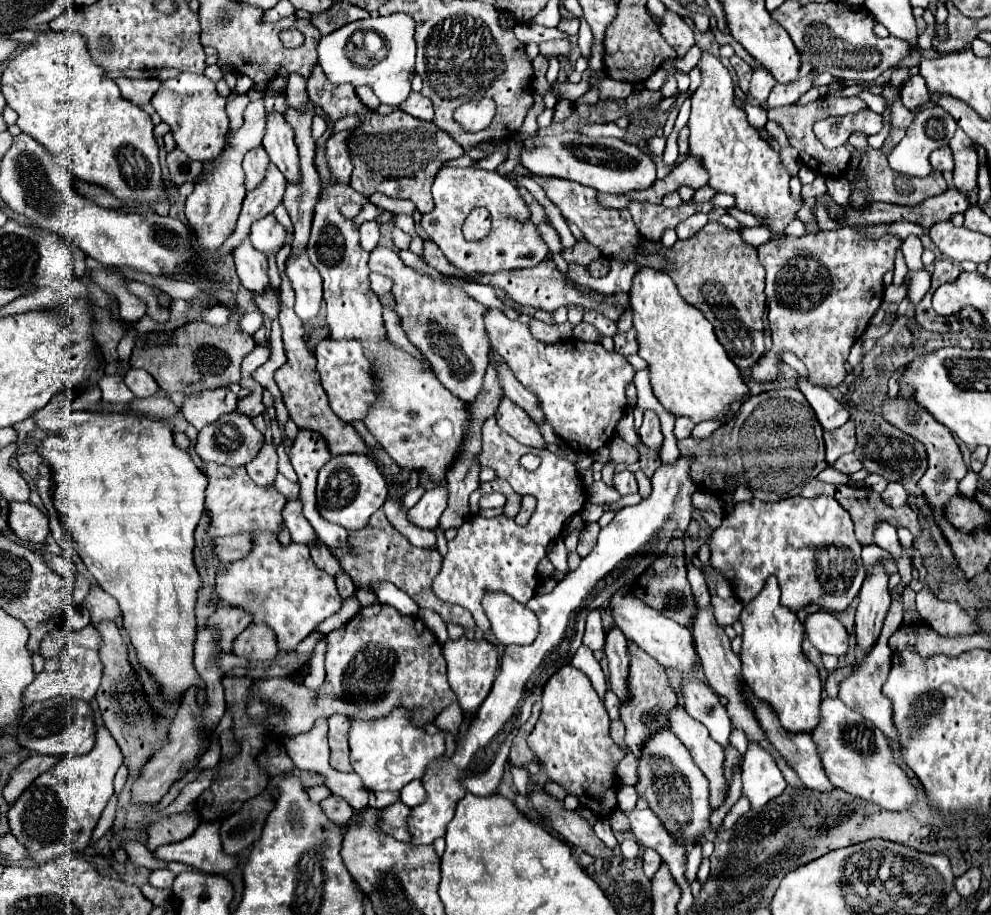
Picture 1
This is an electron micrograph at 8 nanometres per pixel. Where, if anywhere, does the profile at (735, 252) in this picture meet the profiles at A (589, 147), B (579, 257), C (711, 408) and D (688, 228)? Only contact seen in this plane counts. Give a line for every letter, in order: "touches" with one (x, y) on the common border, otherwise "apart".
A: touches (570, 180)
B: touches (595, 246)
C: touches (699, 310)
D: touches (695, 233)

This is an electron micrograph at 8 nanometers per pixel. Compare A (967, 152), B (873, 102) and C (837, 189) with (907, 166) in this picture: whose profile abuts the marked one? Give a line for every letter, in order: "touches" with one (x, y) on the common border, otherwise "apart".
A: touches (952, 136)
B: apart
C: apart

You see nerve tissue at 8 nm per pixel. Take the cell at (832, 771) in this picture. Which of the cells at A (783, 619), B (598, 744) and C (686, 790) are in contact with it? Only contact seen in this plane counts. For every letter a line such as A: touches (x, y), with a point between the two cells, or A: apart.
A: touches (820, 714)
B: apart
C: apart

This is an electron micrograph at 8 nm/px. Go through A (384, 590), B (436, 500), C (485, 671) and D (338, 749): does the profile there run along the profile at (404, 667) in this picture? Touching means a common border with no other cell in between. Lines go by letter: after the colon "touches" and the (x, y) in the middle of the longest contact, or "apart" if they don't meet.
A: touches (397, 608)
B: apart
C: touches (446, 673)
D: touches (339, 714)

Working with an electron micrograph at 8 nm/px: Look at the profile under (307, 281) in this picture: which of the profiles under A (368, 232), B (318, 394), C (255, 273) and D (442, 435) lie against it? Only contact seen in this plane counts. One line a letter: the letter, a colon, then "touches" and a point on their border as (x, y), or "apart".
A: apart
B: touches (294, 297)
C: apart
D: touches (317, 272)

